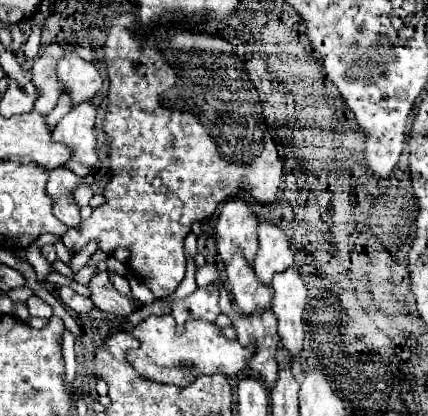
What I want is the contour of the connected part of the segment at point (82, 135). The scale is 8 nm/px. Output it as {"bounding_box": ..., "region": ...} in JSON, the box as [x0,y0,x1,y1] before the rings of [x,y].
{"bounding_box":[54,105,98,165],"region":[[[76,105],[54,129],[54,139],[72,147],[72,159],[94,165],[98,161],[98,139],[96,139],[96,105]]]}

